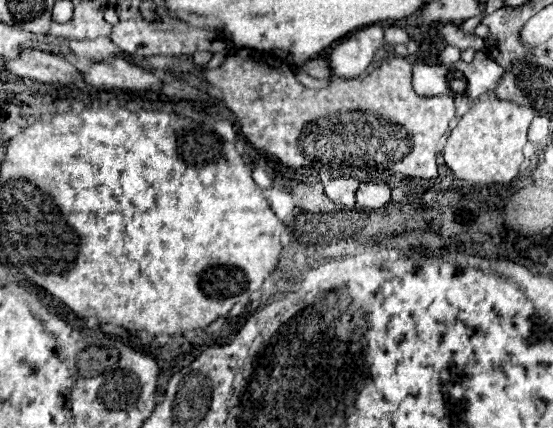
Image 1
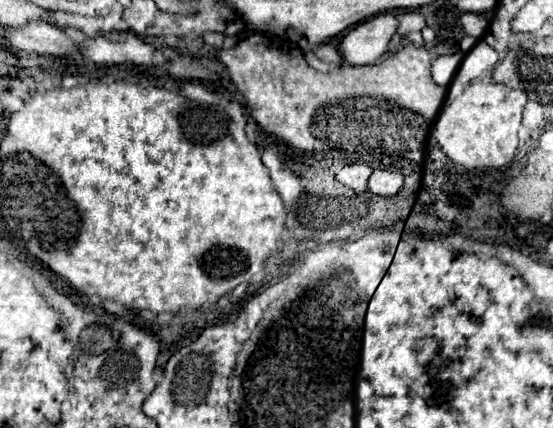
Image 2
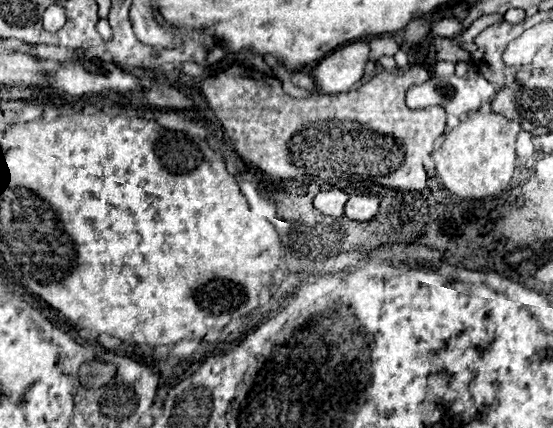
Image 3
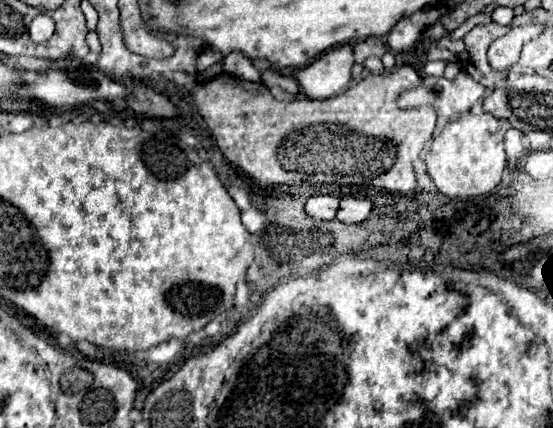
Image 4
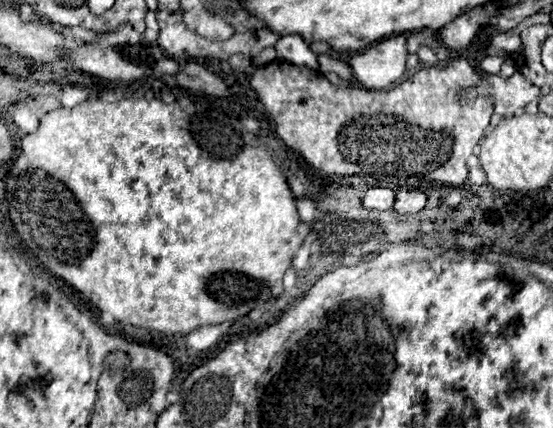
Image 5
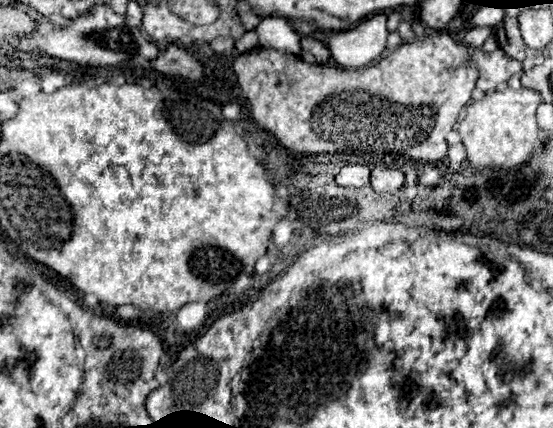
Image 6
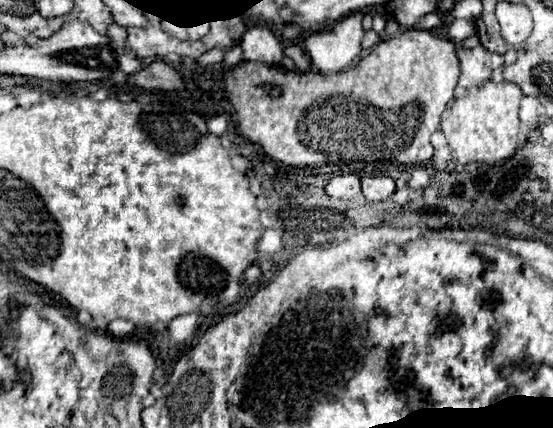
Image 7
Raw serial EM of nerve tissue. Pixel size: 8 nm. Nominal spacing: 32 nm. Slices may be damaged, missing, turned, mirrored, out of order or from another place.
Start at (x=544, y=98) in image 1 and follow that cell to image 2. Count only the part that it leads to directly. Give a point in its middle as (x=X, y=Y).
(x=552, y=74)

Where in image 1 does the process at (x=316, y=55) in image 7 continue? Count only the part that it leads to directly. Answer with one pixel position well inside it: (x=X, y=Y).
(x=352, y=57)

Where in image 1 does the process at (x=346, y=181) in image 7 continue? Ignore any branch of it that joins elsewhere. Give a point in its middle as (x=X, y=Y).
(x=342, y=190)

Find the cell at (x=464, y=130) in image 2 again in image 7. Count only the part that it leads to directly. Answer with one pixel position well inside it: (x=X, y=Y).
(x=484, y=127)

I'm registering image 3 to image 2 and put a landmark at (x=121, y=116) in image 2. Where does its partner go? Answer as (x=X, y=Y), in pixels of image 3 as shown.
(x=102, y=147)

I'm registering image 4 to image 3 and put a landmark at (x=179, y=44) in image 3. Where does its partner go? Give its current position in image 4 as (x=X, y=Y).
(x=166, y=53)

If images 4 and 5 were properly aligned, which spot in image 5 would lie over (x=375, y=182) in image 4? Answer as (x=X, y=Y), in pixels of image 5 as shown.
(x=431, y=176)

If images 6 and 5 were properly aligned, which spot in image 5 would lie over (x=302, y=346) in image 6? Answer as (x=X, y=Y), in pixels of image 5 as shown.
(x=323, y=367)

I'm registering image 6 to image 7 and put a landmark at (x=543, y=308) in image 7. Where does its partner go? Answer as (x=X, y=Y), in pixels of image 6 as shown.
(x=549, y=319)

